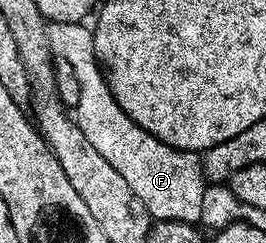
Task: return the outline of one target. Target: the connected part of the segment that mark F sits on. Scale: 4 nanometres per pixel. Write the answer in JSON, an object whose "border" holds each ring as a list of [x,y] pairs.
{"border":[[[85,22],[50,23],[49,49],[54,57],[71,62],[79,80],[79,102],[75,109],[75,119],[83,138],[103,154],[104,160],[125,179],[127,186],[135,193],[135,198],[147,206],[154,221],[174,220],[184,224],[196,225],[202,213],[202,201],[207,185],[203,164],[198,153],[184,152],[159,142],[147,130],[143,130],[115,102],[105,81],[105,73],[95,54],[95,38],[92,27]]]}

